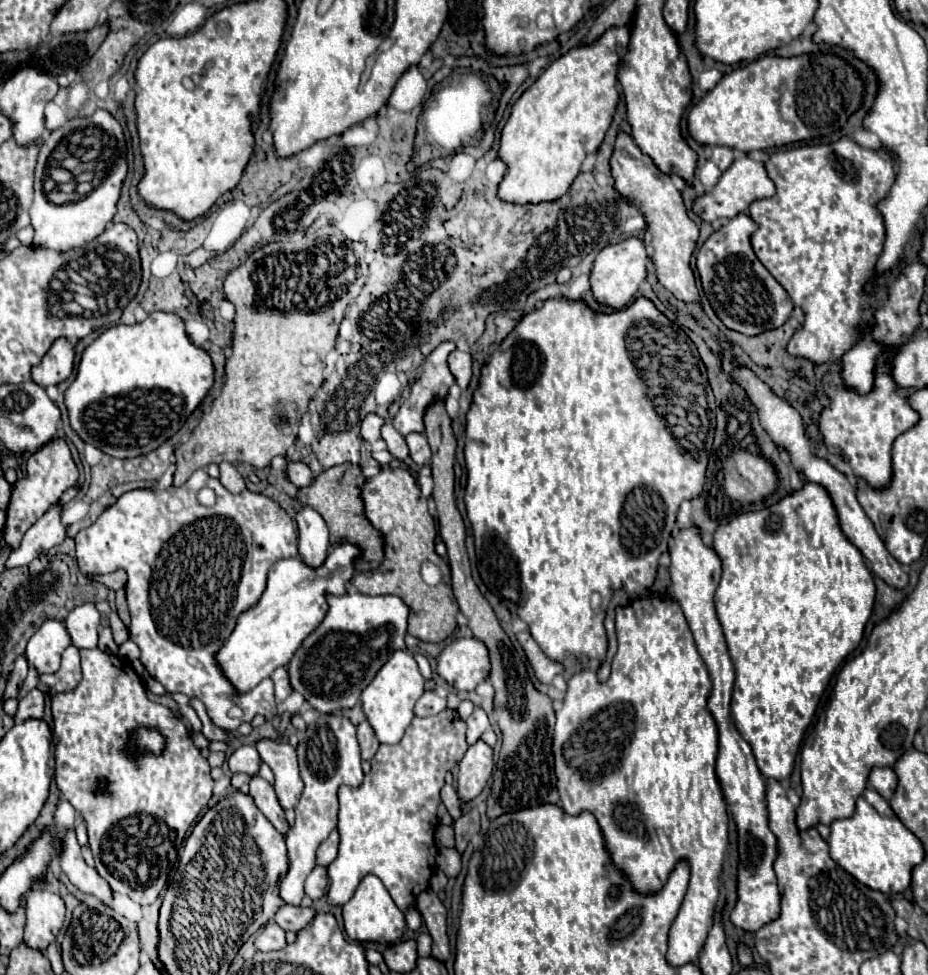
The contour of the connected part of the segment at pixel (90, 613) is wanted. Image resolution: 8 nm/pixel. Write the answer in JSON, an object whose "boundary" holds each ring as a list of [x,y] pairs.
{"boundary":[[[93,603],[75,607],[65,619],[65,627],[71,635],[71,641],[77,649],[97,647],[97,629],[99,629],[99,611]]]}

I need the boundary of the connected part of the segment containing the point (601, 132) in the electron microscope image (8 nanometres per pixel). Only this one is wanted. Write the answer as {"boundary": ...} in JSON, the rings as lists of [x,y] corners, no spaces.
{"boundary":[[[611,27],[591,45],[577,45],[569,53],[555,59],[543,75],[519,97],[509,121],[501,133],[499,159],[507,163],[507,177],[499,185],[499,197],[511,203],[539,203],[553,201],[567,193],[569,185],[581,171],[587,155],[595,153],[613,123],[619,105],[617,73],[629,47],[629,27]]]}

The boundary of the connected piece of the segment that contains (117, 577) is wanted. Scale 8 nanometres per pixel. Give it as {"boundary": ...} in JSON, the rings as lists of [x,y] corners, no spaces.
{"boundary":[[[121,569],[117,573],[109,573],[105,577],[89,577],[89,579],[99,581],[99,583],[103,583],[105,587],[109,587],[113,591],[119,591],[119,589],[125,587],[125,573],[121,573]]]}

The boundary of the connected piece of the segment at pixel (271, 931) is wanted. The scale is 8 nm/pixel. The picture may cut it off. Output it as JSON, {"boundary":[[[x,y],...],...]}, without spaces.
{"boundary":[[[267,923],[259,931],[255,945],[257,945],[259,951],[277,951],[277,949],[283,949],[287,945],[285,931],[277,923]]]}

